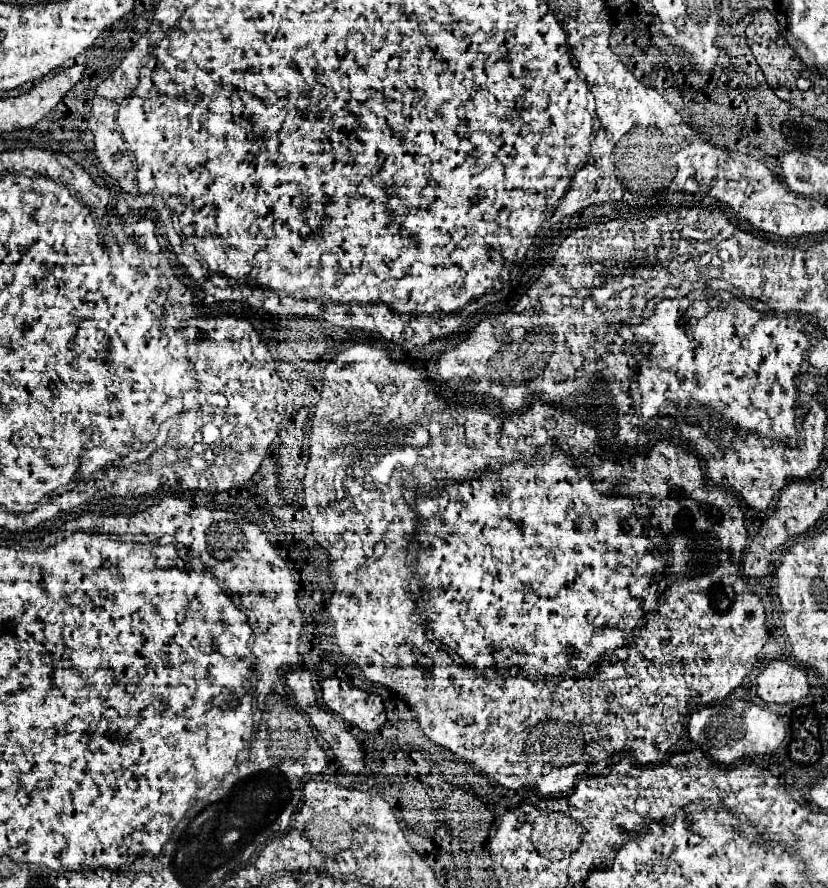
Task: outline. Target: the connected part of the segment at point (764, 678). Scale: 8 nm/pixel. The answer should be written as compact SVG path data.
M773 660L757 678L757 696L767 704L787 704L809 694L807 674L787 662Z

